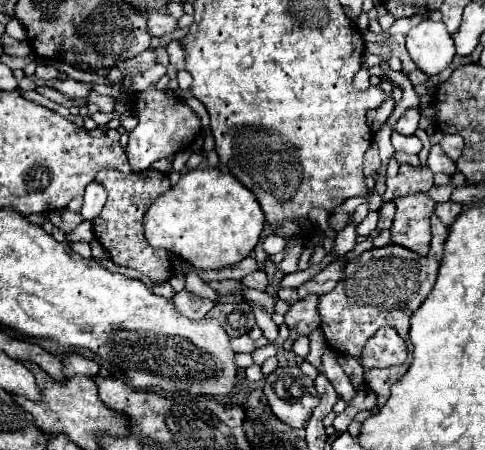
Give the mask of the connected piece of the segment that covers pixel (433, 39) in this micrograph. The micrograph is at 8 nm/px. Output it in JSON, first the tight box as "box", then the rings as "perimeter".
{"box":[407,19,455,75],"perimeter":[[[423,19],[407,33],[407,51],[415,65],[427,75],[441,73],[455,57],[449,31],[441,21],[431,19]]]}

